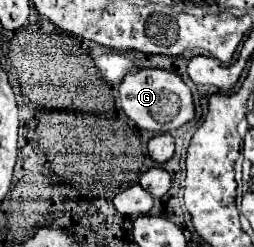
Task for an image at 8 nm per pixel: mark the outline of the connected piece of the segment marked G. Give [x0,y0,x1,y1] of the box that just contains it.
[120,68,194,134]

